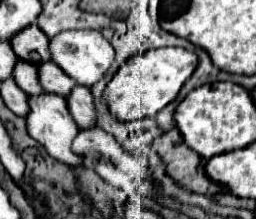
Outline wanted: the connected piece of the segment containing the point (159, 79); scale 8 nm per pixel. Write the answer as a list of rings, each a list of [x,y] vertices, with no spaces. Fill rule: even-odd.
[[[158,48],[158,50],[146,50],[138,56],[130,58],[112,78],[112,82],[106,88],[106,104],[110,112],[122,120],[142,120],[144,116],[152,118],[156,116],[164,106],[176,100],[182,86],[188,82],[188,78],[194,74],[198,66],[198,58],[194,52],[186,48]]]

